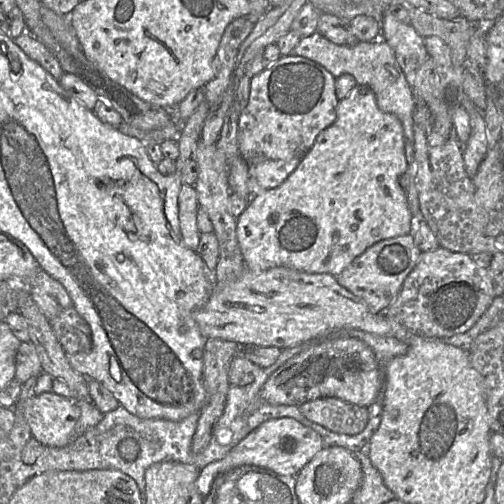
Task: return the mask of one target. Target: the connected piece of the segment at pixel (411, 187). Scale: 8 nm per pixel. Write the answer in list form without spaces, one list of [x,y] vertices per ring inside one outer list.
[[[315,32],[311,36],[302,37],[298,45],[293,49],[291,56],[302,56],[313,60],[323,66],[335,78],[342,74],[352,75],[357,84],[369,86],[376,96],[378,107],[387,113],[392,113],[401,121],[404,131],[405,156],[407,170],[399,179],[399,184],[405,192],[409,209],[417,220],[424,220],[419,207],[418,192],[415,184],[417,163],[414,157],[413,135],[413,110],[415,100],[412,90],[399,66],[393,49],[384,40],[371,42],[357,42],[355,45],[338,45],[323,35]]]

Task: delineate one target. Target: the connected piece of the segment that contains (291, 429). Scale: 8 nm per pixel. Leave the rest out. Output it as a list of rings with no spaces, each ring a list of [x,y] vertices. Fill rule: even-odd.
[[[289,417],[270,419],[251,431],[224,458],[202,468],[196,486],[199,493],[205,497],[217,476],[245,465],[269,469],[280,475],[296,476],[324,446],[322,437],[315,430],[297,420]]]

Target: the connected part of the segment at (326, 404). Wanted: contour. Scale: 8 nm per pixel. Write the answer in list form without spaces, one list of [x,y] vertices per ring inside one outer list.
[[[321,397],[298,406],[310,421],[339,434],[356,435],[369,421],[369,409],[334,397]]]

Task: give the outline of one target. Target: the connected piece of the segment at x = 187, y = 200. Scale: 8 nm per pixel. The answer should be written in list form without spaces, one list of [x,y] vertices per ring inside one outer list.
[[[182,183],[178,196],[178,216],[184,243],[196,251],[200,242],[197,227],[197,210],[199,208],[197,192],[194,185]]]

